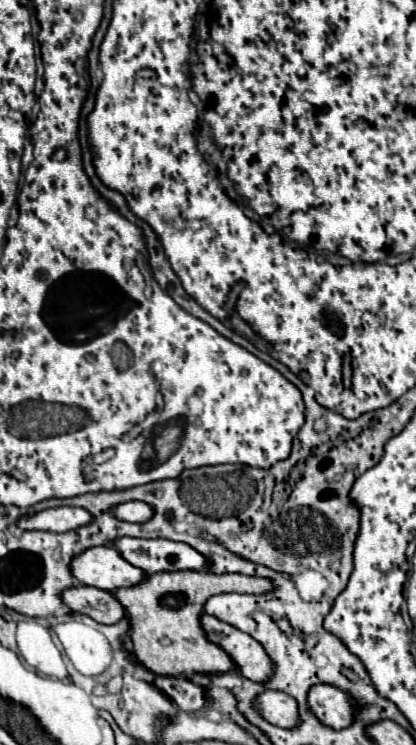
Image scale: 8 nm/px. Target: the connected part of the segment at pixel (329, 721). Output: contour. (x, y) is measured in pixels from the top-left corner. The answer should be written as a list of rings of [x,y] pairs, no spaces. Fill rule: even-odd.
[[[314,685],[308,693],[308,701],[314,715],[332,729],[350,727],[358,715],[358,705],[354,699],[334,685]]]

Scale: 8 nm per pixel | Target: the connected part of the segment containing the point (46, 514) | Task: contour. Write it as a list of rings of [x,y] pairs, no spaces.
[[[58,507],[58,509],[40,511],[34,517],[22,517],[22,521],[18,521],[18,527],[66,533],[66,531],[74,531],[78,527],[90,525],[92,521],[94,521],[94,515],[82,507]]]

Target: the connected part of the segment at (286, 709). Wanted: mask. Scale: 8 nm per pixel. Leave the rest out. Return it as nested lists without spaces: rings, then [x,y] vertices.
[[[264,691],[256,703],[260,715],[268,719],[272,725],[278,725],[282,729],[294,729],[300,725],[298,703],[294,701],[294,697],[282,691]]]

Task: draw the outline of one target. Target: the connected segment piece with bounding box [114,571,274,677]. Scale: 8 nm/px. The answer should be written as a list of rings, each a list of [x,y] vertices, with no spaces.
[[[172,571],[148,575],[142,585],[130,589],[116,589],[116,599],[124,605],[132,621],[132,643],[138,661],[156,675],[212,675],[238,671],[232,657],[216,643],[206,639],[200,617],[206,599],[216,593],[256,593],[264,595],[274,591],[274,583],[266,577],[250,577],[242,573],[208,573],[208,571]]]

